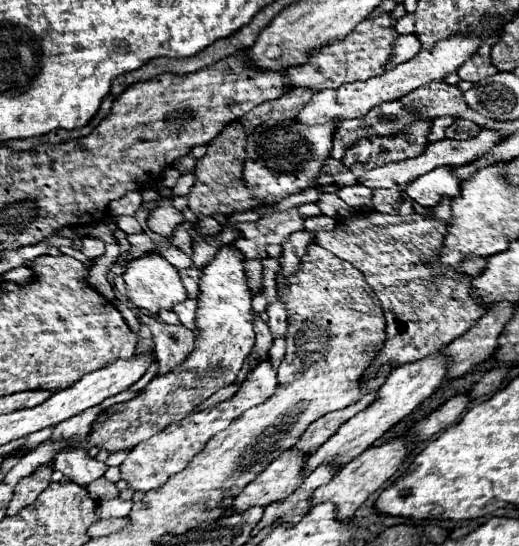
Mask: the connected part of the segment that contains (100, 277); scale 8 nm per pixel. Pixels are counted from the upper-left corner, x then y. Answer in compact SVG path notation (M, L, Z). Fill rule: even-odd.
M116 244L106 246L104 256L102 256L102 258L96 258L96 260L94 260L96 266L88 272L88 284L90 284L98 294L102 294L108 302L116 302L114 288L112 288L112 284L108 282L106 274L108 274L108 270L110 270L110 266L116 262L118 254L120 254L120 250L118 250Z

